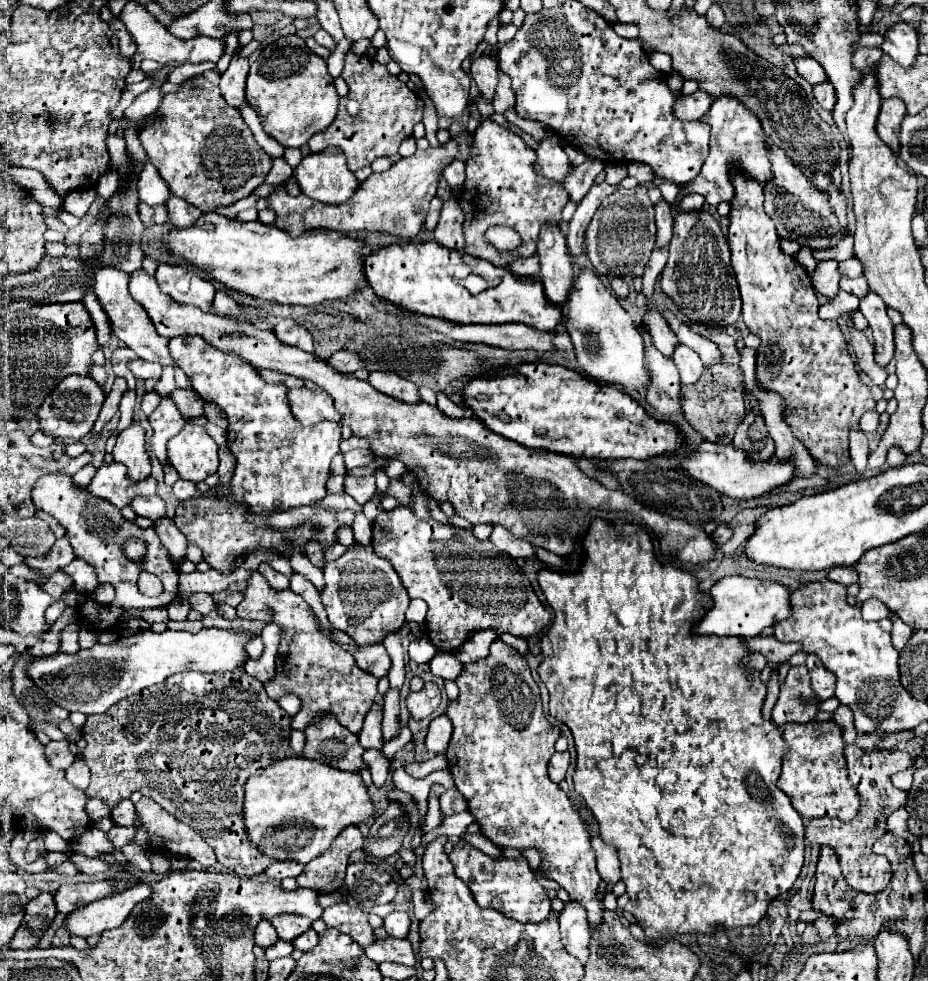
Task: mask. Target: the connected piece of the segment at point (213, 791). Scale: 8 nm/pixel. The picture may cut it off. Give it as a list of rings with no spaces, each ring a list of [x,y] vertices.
[[[242,667],[220,675],[184,671],[156,687],[148,687],[148,691],[130,695],[112,705],[104,715],[88,715],[82,727],[88,743],[84,759],[92,773],[86,795],[104,799],[112,811],[122,799],[140,791],[196,829],[214,849],[222,867],[240,877],[254,877],[264,873],[274,859],[260,855],[260,849],[252,847],[248,831],[244,831],[244,783],[250,775],[268,767],[268,763],[286,757],[290,751],[290,731],[290,717],[268,697],[264,685]]]

